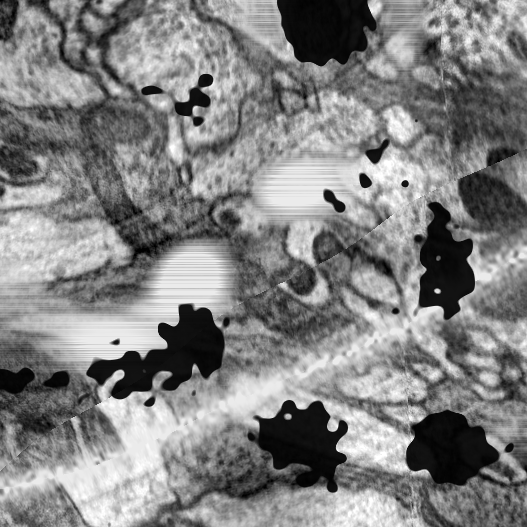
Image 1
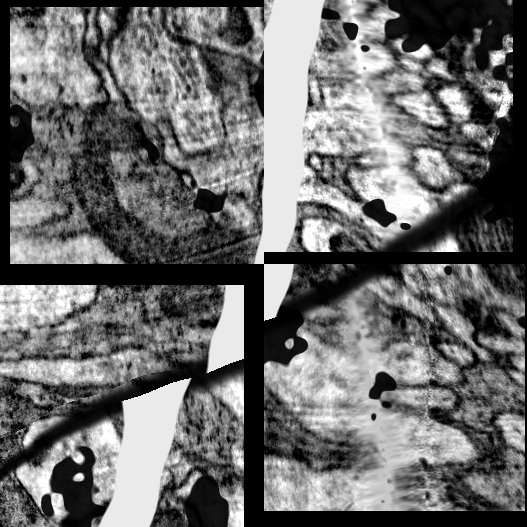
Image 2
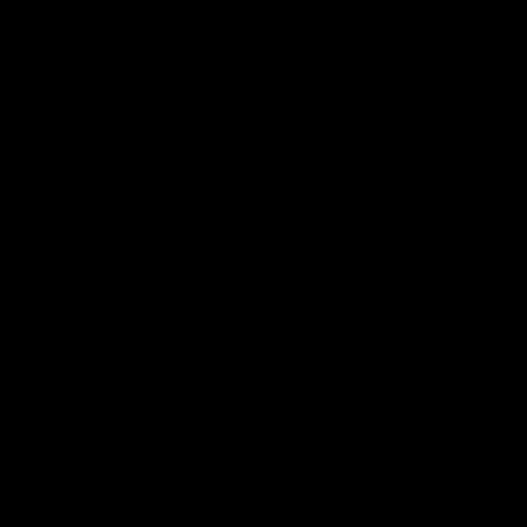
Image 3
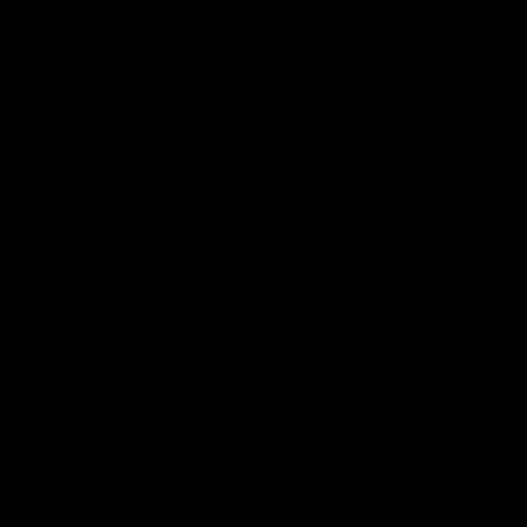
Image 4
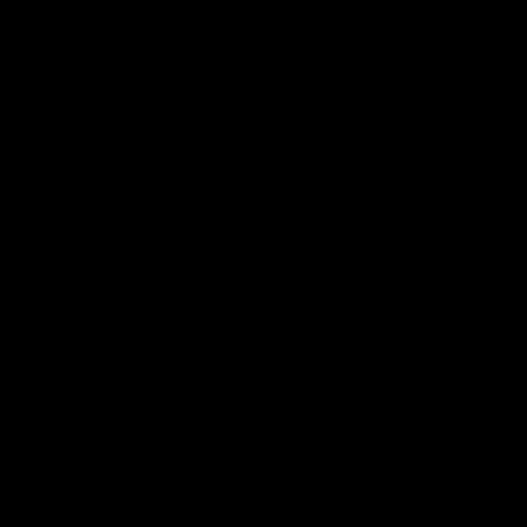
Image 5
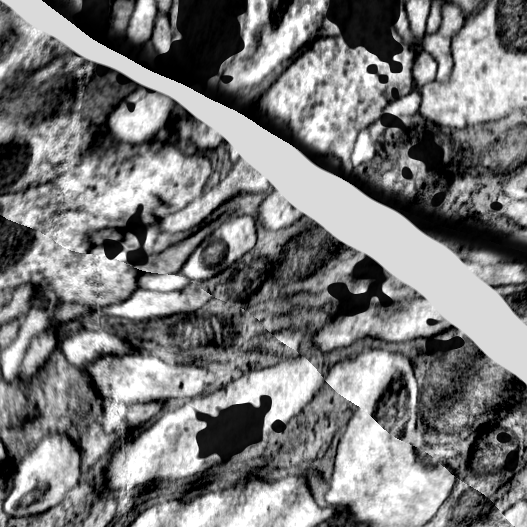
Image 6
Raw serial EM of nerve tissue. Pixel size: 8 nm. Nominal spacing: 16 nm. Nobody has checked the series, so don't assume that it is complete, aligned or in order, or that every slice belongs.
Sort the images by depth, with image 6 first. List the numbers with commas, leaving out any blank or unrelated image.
6, 1, 2

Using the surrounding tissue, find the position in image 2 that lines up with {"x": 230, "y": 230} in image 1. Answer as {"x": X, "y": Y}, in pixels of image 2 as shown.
{"x": 225, "y": 227}

